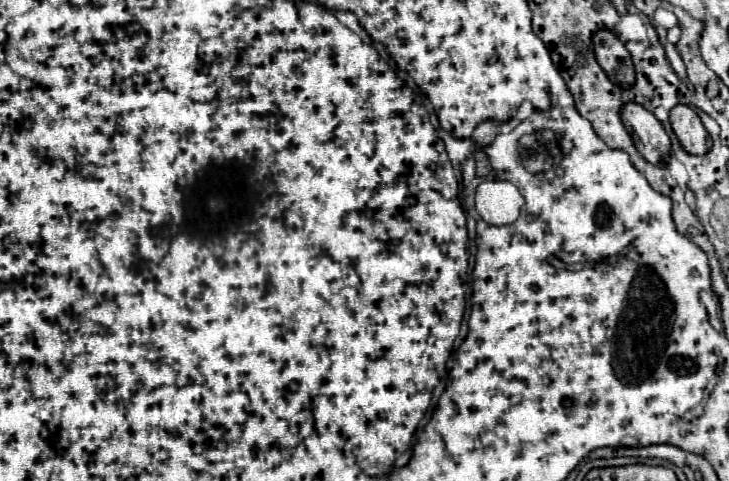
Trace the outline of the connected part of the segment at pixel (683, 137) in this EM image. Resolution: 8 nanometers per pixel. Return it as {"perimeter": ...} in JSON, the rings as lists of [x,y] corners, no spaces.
{"perimeter":[[[675,105],[671,109],[671,127],[683,149],[691,155],[705,155],[711,149],[711,137],[703,127],[699,115],[689,105]]]}

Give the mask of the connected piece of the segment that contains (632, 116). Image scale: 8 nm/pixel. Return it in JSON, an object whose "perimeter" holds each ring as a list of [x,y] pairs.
{"perimeter":[[[627,103],[621,109],[621,119],[627,133],[633,137],[637,151],[653,165],[661,165],[671,155],[671,139],[659,119],[637,103]]]}

